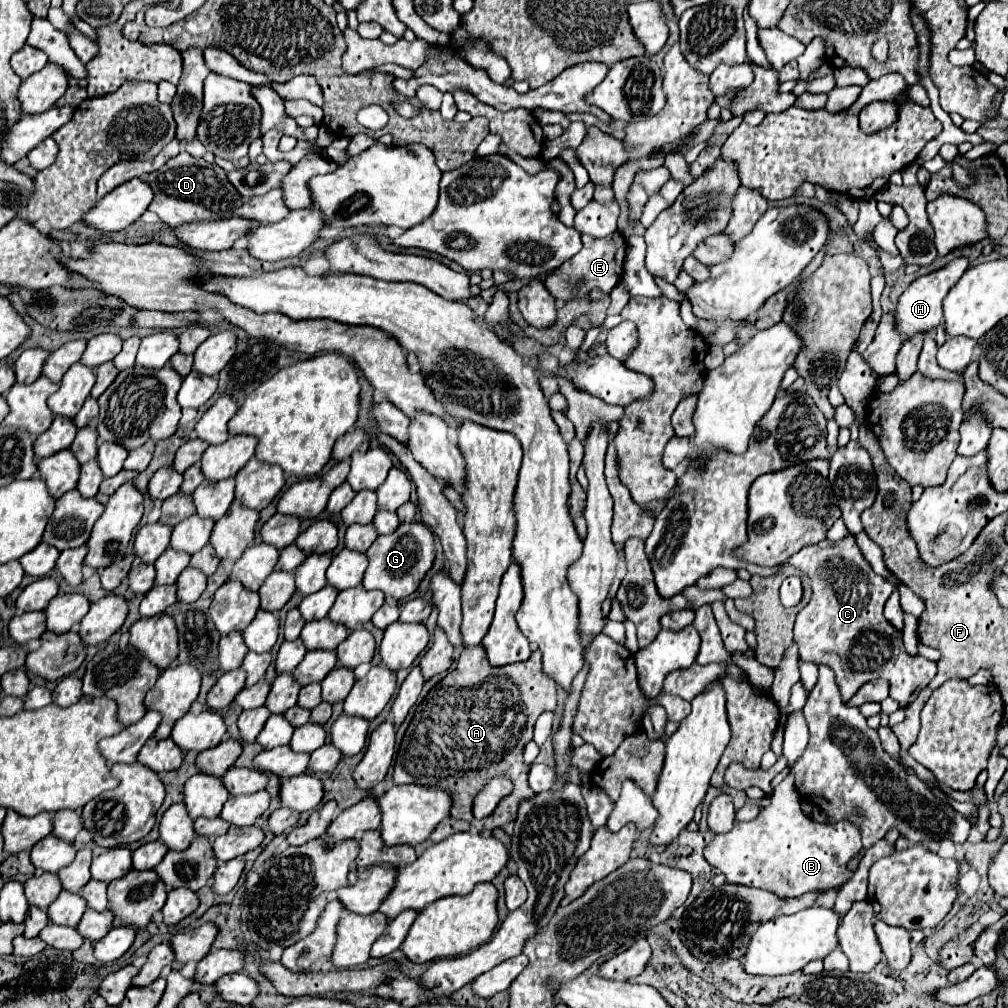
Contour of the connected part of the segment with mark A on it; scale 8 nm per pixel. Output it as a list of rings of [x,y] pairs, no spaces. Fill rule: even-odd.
[[[482,644],[474,648],[464,648],[456,668],[448,672],[428,694],[426,700],[418,704],[406,734],[400,742],[396,764],[394,764],[394,782],[396,784],[424,784],[424,786],[442,786],[454,792],[454,806],[452,816],[470,822],[476,830],[494,830],[498,826],[508,824],[514,820],[520,800],[532,798],[534,792],[528,784],[528,766],[522,762],[522,748],[526,742],[532,740],[532,730],[536,718],[556,708],[556,684],[548,680],[548,676],[542,674],[542,656],[540,650],[534,650],[532,656],[526,662],[514,662],[506,666],[492,666],[488,662],[486,650]],[[496,776],[504,776],[514,784],[514,790],[510,796],[502,798],[496,806],[496,810],[486,818],[476,818],[472,814],[474,798],[478,792]]]

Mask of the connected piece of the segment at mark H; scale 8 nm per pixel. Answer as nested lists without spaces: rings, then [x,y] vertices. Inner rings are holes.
[[[960,256],[956,260],[952,260],[950,264],[946,264],[944,268],[940,270],[934,270],[926,276],[920,276],[916,278],[908,288],[906,292],[900,296],[900,302],[894,310],[896,314],[896,324],[900,328],[900,332],[904,334],[902,338],[910,338],[912,334],[920,332],[920,330],[932,330],[936,328],[938,324],[942,324],[942,300],[944,296],[948,294],[948,290],[960,280],[960,276],[964,274],[964,270],[968,268],[968,258],[966,256]]]

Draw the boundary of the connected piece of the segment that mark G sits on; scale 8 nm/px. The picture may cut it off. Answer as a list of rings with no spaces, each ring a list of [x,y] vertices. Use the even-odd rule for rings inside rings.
[[[422,522],[400,524],[392,534],[378,536],[374,544],[368,548],[366,556],[368,556],[368,568],[366,568],[362,586],[366,590],[382,590],[386,598],[392,598],[392,600],[408,598],[418,588],[420,580],[432,566],[432,560],[434,560],[432,532]]]

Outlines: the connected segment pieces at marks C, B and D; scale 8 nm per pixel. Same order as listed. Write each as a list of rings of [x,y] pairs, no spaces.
[[[852,534],[844,536],[838,542],[822,540],[820,544],[812,544],[808,548],[802,548],[800,552],[792,554],[788,562],[796,568],[800,568],[810,578],[812,598],[810,602],[798,612],[796,626],[794,626],[794,642],[800,648],[800,658],[814,664],[828,664],[838,680],[842,700],[848,702],[854,692],[876,678],[884,678],[890,682],[890,696],[900,702],[900,706],[908,706],[922,688],[928,686],[928,682],[937,673],[937,664],[932,660],[926,660],[922,656],[912,656],[906,652],[902,644],[902,632],[896,630],[882,614],[886,600],[894,592],[894,584],[890,584],[886,578],[878,576],[872,566],[864,560],[856,538]]]
[[[786,776],[772,794],[772,804],[762,808],[760,814],[750,822],[736,822],[734,828],[726,834],[714,836],[708,850],[704,850],[704,858],[718,868],[728,882],[732,884],[746,884],[764,888],[770,892],[780,894],[780,898],[802,896],[812,890],[830,890],[840,888],[848,880],[848,862],[860,852],[862,840],[860,830],[850,822],[836,822],[836,824],[820,824],[810,820],[800,808],[800,796],[794,790],[792,776]]]
[[[180,152],[164,168],[152,172],[146,180],[148,184],[152,184],[154,190],[154,200],[150,204],[150,210],[156,212],[160,220],[170,224],[172,228],[180,228],[182,224],[188,222],[234,218],[236,210],[244,206],[244,198],[226,178],[226,170],[222,170],[216,164],[208,164],[204,158],[198,160],[188,152]]]

